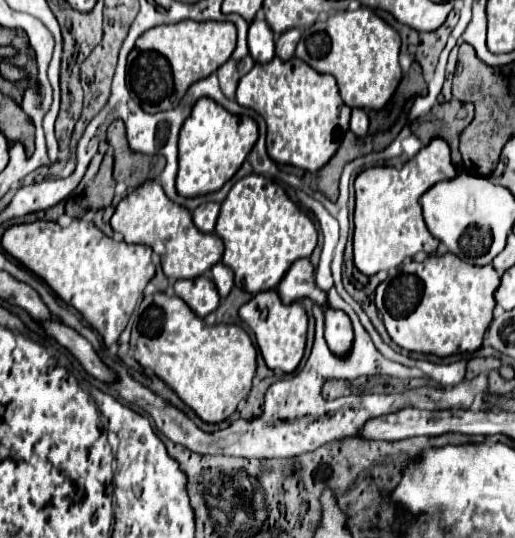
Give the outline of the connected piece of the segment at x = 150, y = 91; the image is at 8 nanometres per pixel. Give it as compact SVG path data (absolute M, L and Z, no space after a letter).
M179 21L145 31L135 45L139 55L129 67L129 87L139 99L141 109L159 113L177 107L189 85L209 77L231 57L235 41L237 29L229 21Z

